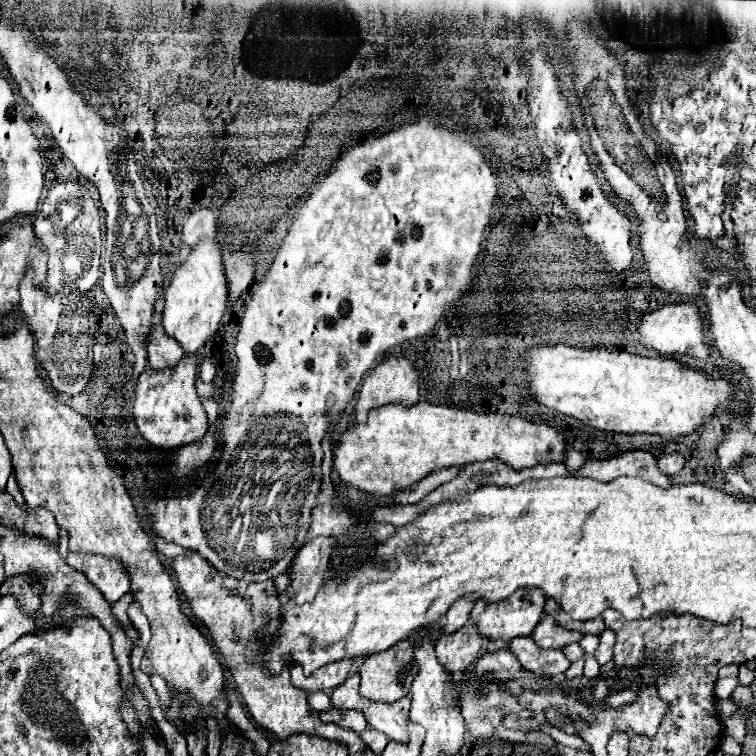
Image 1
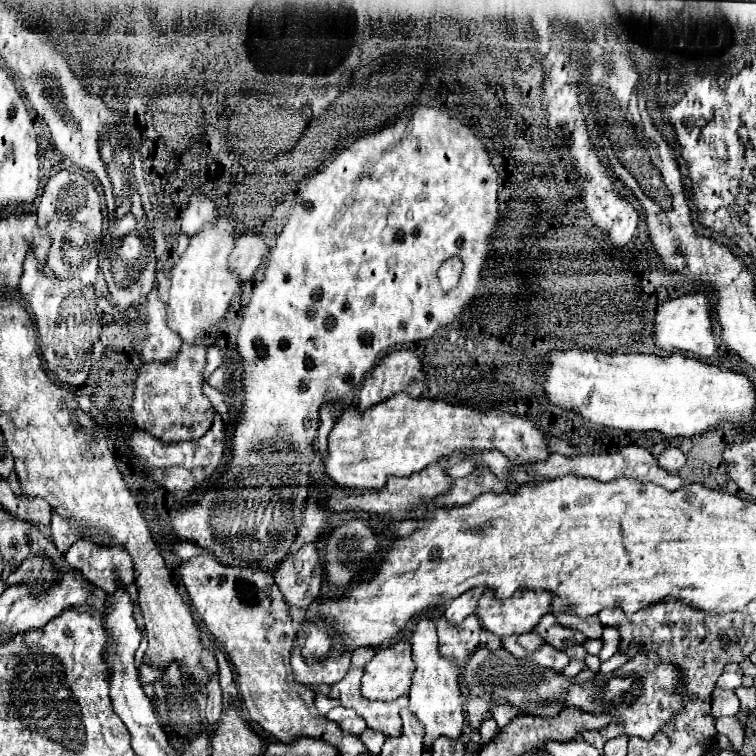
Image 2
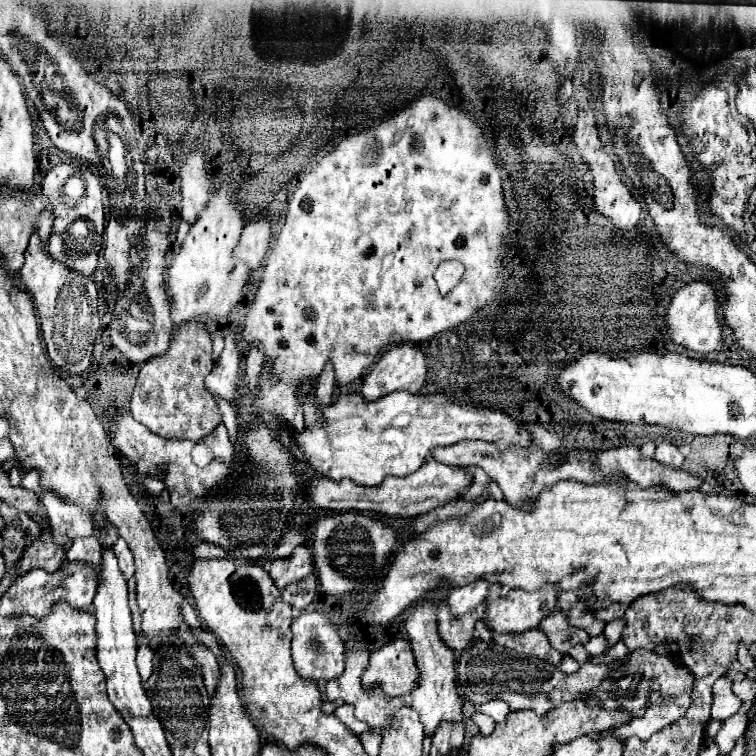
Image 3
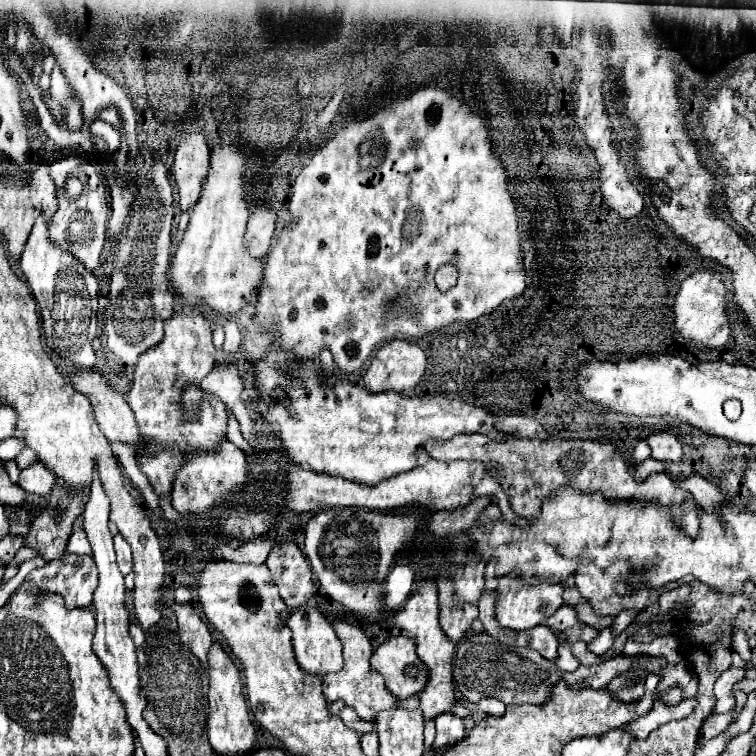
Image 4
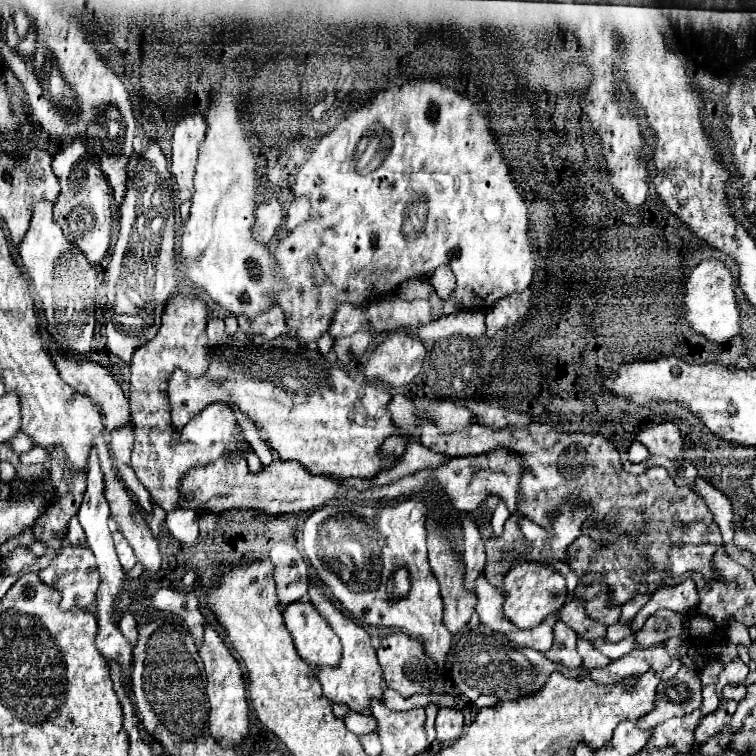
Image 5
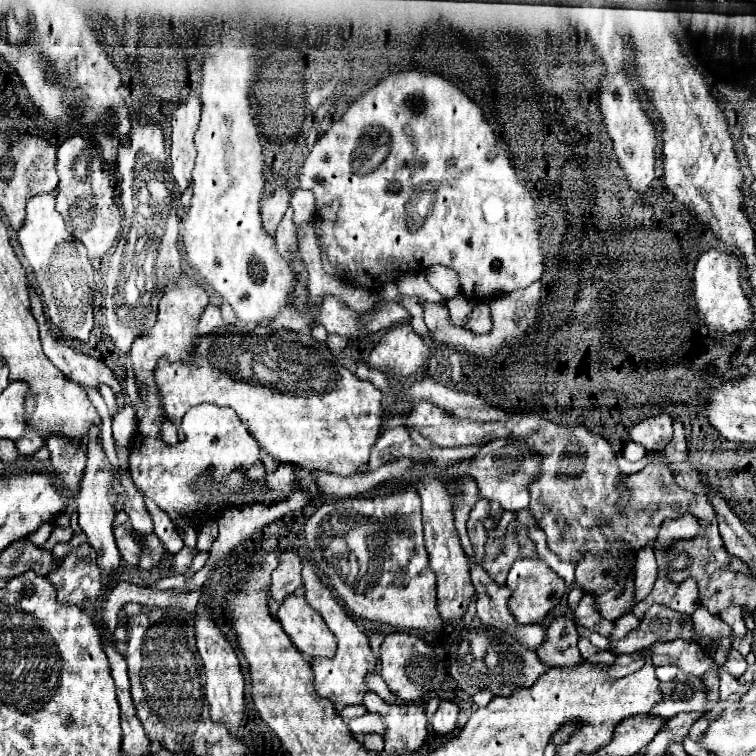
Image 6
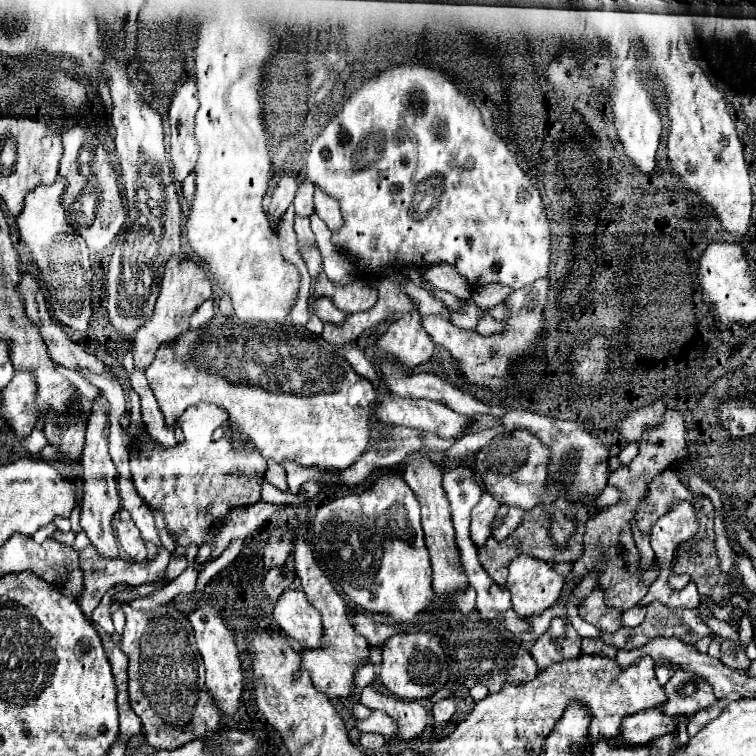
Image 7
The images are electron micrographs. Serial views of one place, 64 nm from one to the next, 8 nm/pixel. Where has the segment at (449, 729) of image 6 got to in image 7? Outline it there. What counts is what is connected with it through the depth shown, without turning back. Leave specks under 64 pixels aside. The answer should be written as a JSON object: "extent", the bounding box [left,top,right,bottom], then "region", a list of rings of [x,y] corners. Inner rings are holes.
{"extent":[432,698,456,726],"region":[[[452,698],[440,700],[440,702],[434,704],[434,708],[432,708],[434,724],[438,724],[438,726],[440,726],[440,724],[448,724],[448,722],[452,720],[454,712],[456,712],[456,702],[454,702]]]}

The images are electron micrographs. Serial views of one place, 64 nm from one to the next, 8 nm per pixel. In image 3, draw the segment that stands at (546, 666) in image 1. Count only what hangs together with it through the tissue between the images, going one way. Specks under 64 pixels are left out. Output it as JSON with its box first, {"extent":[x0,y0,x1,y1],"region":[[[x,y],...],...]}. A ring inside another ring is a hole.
{"extent":[492,628,562,666],"region":[[[534,628],[532,632],[524,632],[520,636],[492,632],[492,638],[494,638],[496,644],[500,644],[500,646],[504,646],[508,650],[516,650],[516,652],[526,654],[526,656],[536,656],[542,662],[548,662],[552,666],[560,666],[560,662],[562,662],[562,654],[556,652],[548,644],[548,638],[538,628]]]}

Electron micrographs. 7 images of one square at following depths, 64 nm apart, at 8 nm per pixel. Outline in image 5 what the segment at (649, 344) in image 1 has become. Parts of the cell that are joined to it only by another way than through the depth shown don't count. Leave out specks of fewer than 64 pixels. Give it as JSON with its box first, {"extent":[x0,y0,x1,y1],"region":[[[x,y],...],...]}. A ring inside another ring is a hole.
{"extent":[682,258,740,344],"region":[[[716,258],[702,260],[696,268],[692,268],[690,276],[686,278],[686,292],[682,300],[684,308],[684,320],[686,324],[702,334],[706,340],[714,344],[724,344],[740,330],[740,310],[736,304],[734,294],[734,276],[730,274],[730,268]]]}

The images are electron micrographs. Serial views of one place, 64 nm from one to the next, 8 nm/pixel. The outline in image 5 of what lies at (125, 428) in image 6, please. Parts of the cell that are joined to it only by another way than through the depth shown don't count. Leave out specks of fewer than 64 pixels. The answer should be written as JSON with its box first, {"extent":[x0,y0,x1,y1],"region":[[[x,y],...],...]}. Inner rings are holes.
{"extent":[110,430,134,466],"region":[[[114,430],[110,436],[110,448],[112,454],[130,466],[130,454],[132,454],[132,442],[134,442],[134,432],[132,430]]]}

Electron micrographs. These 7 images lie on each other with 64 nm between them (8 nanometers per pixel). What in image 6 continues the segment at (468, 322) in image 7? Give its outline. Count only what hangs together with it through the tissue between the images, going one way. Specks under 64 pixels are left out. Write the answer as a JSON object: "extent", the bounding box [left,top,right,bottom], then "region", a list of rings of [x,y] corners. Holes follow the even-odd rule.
{"extent":[448,294,474,327],"region":[[[458,294],[448,301],[448,311],[452,323],[455,326],[463,327],[466,316],[470,314],[474,301],[467,300],[463,294]]]}

